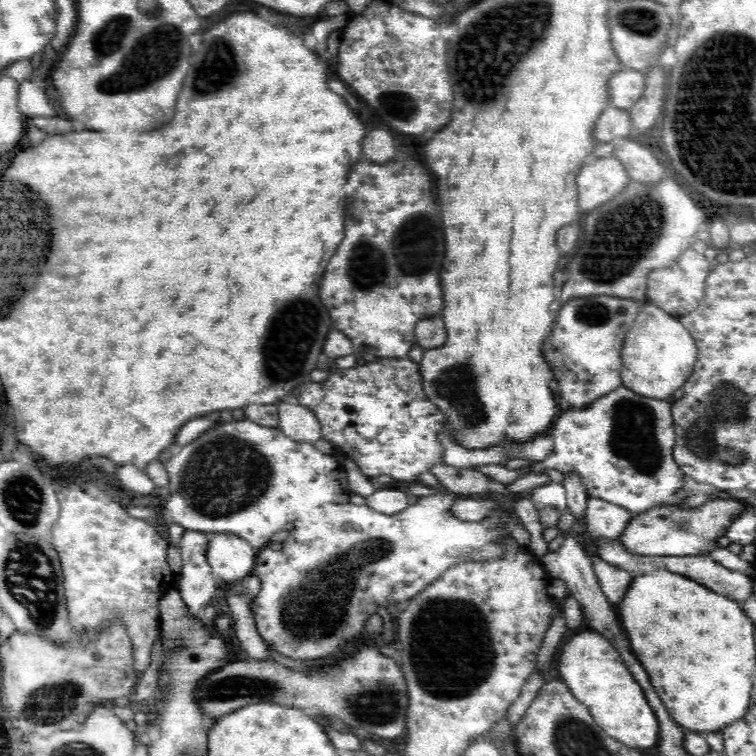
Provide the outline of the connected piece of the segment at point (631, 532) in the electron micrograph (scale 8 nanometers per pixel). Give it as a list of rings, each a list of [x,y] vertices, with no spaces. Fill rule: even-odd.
[[[708,499],[702,505],[690,508],[656,506],[636,514],[627,524],[620,541],[628,552],[644,556],[708,556],[716,548],[716,540],[724,536],[726,528],[744,514],[751,505],[740,499]]]

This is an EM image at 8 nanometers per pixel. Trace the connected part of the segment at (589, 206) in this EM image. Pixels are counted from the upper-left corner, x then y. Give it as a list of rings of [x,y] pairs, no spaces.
[[[607,156],[589,159],[578,171],[575,181],[579,210],[585,213],[613,199],[631,179],[616,157]]]

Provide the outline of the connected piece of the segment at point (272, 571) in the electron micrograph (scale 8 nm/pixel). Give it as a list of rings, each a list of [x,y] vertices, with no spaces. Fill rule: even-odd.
[[[442,490],[429,496],[421,496],[416,504],[408,505],[402,512],[388,516],[381,512],[376,512],[368,505],[354,505],[353,503],[326,503],[321,507],[315,507],[312,510],[304,513],[300,518],[297,518],[294,523],[294,528],[289,532],[287,538],[281,542],[280,550],[273,550],[270,547],[264,546],[257,550],[257,559],[255,562],[255,575],[260,579],[260,592],[256,594],[256,598],[252,600],[252,614],[254,622],[260,636],[265,640],[269,648],[283,654],[284,656],[308,662],[325,658],[328,655],[334,655],[338,650],[342,650],[354,636],[360,634],[360,630],[364,628],[364,624],[368,622],[366,614],[372,614],[376,610],[378,604],[386,606],[386,604],[396,604],[402,600],[412,599],[418,592],[424,591],[434,581],[441,578],[450,567],[456,567],[462,562],[484,562],[484,560],[502,559],[505,556],[505,547],[510,542],[513,542],[510,536],[510,530],[506,529],[506,523],[500,518],[490,516],[479,521],[465,521],[459,518],[452,512],[452,508],[456,506],[456,502],[460,496],[451,493],[448,490]]]

